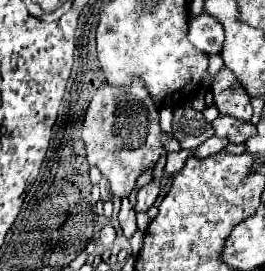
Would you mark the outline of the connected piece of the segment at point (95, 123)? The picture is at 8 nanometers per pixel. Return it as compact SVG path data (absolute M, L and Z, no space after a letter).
M135 80L131 86L103 84L87 108L81 138L85 142L87 162L101 170L111 184L111 192L119 198L127 198L133 192L135 180L147 168L153 168L163 152L181 148L175 138L169 138L161 130L159 106L141 80Z

